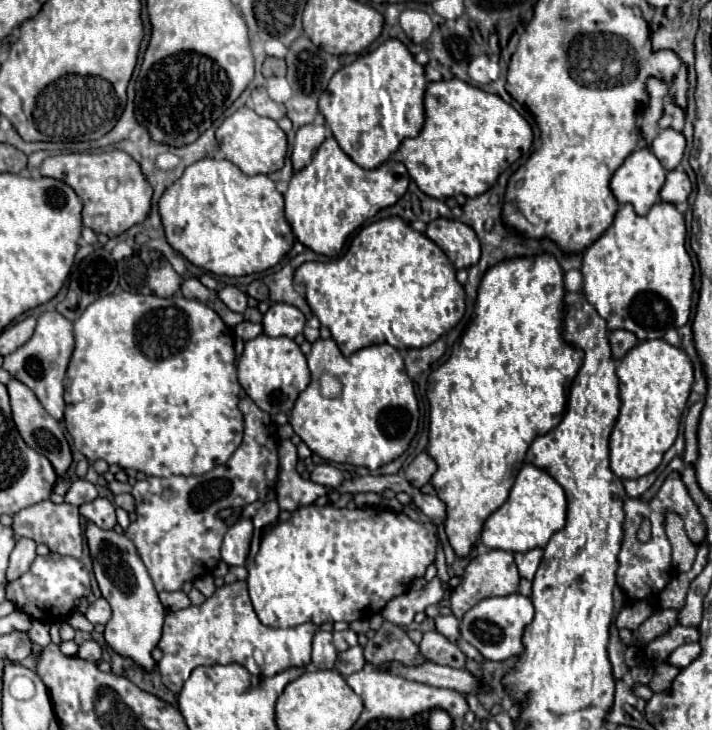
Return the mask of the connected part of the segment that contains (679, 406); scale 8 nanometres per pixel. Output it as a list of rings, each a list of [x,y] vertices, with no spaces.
[[[663,339],[653,341],[641,341],[631,349],[619,363],[617,363],[617,377],[621,381],[621,413],[617,417],[615,429],[611,433],[609,441],[609,453],[611,453],[611,469],[621,479],[639,479],[653,469],[659,467],[665,451],[675,443],[681,415],[687,407],[687,399],[693,385],[693,367],[687,357],[687,353],[681,347],[673,347]]]

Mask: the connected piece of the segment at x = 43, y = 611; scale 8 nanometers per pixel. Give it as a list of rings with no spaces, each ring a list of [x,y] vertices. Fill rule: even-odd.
[[[55,553],[47,557],[37,557],[25,575],[7,583],[7,599],[11,599],[17,605],[17,609],[45,623],[55,623],[55,619],[61,621],[63,617],[73,613],[75,601],[89,593],[91,593],[91,583],[83,563],[79,559],[63,557]]]

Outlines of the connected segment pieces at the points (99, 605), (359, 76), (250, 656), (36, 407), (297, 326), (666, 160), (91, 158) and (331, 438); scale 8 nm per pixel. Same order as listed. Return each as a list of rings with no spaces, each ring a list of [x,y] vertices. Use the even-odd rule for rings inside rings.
[[[99,597],[95,603],[91,603],[89,607],[87,607],[87,613],[85,613],[85,617],[91,621],[91,623],[107,623],[109,621],[109,617],[111,617],[111,607],[109,607],[109,603],[103,599],[103,597]]]
[[[389,39],[375,51],[361,55],[347,67],[341,67],[329,81],[329,87],[319,97],[319,113],[331,129],[339,147],[363,169],[377,169],[399,149],[403,139],[417,137],[425,113],[425,71],[407,47]]]
[[[237,581],[231,585],[219,587],[205,603],[201,605],[191,605],[187,609],[179,611],[169,611],[165,615],[165,625],[163,625],[163,637],[159,641],[159,649],[163,651],[163,659],[157,663],[157,669],[161,673],[161,679],[167,689],[173,693],[179,693],[183,689],[183,683],[189,679],[191,671],[199,665],[227,665],[227,663],[239,663],[243,665],[251,675],[255,677],[273,677],[285,669],[291,667],[307,667],[311,663],[311,639],[318,632],[318,626],[313,623],[305,623],[299,627],[289,627],[289,629],[273,629],[263,625],[249,601],[247,595],[247,583]]]
[[[13,377],[13,379],[7,383],[7,389],[9,389],[9,397],[11,397],[13,421],[15,421],[15,425],[17,425],[19,435],[23,437],[23,441],[25,441],[31,449],[35,449],[37,453],[45,455],[45,457],[51,461],[51,465],[53,465],[53,469],[57,471],[57,475],[67,473],[67,469],[69,469],[73,457],[71,457],[69,443],[67,443],[67,439],[65,439],[65,435],[63,435],[59,423],[41,407],[41,403],[37,401],[35,393],[33,393],[27,385],[23,385],[19,379]]]
[[[275,303],[269,307],[269,311],[263,315],[263,333],[269,337],[289,337],[293,339],[299,335],[305,327],[303,313],[287,303]]]
[[[663,129],[651,143],[651,151],[661,161],[661,165],[671,171],[681,163],[685,151],[685,135],[675,129]]]
[[[123,151],[103,153],[69,153],[47,157],[41,163],[41,175],[67,183],[83,201],[83,225],[95,233],[117,237],[131,225],[141,223],[151,209],[151,187],[139,165]]]
[[[317,339],[307,357],[307,363],[309,363],[309,371],[311,371],[311,383],[303,393],[299,393],[295,407],[291,411],[291,417],[289,417],[289,423],[313,453],[317,453],[321,459],[331,461],[331,463],[351,463],[357,467],[379,469],[381,465],[397,459],[409,447],[409,443],[417,431],[419,407],[417,407],[415,391],[413,391],[413,381],[407,377],[403,357],[399,355],[399,351],[395,347],[391,347],[387,343],[371,345],[371,347],[355,351],[347,359],[341,355],[341,351],[333,339]],[[323,373],[331,373],[341,381],[343,391],[339,397],[327,399],[321,395],[319,377]]]

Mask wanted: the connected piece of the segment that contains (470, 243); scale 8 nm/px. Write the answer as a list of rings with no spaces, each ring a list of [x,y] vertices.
[[[435,219],[425,235],[437,243],[455,269],[467,269],[479,261],[479,239],[475,231],[457,219]]]

